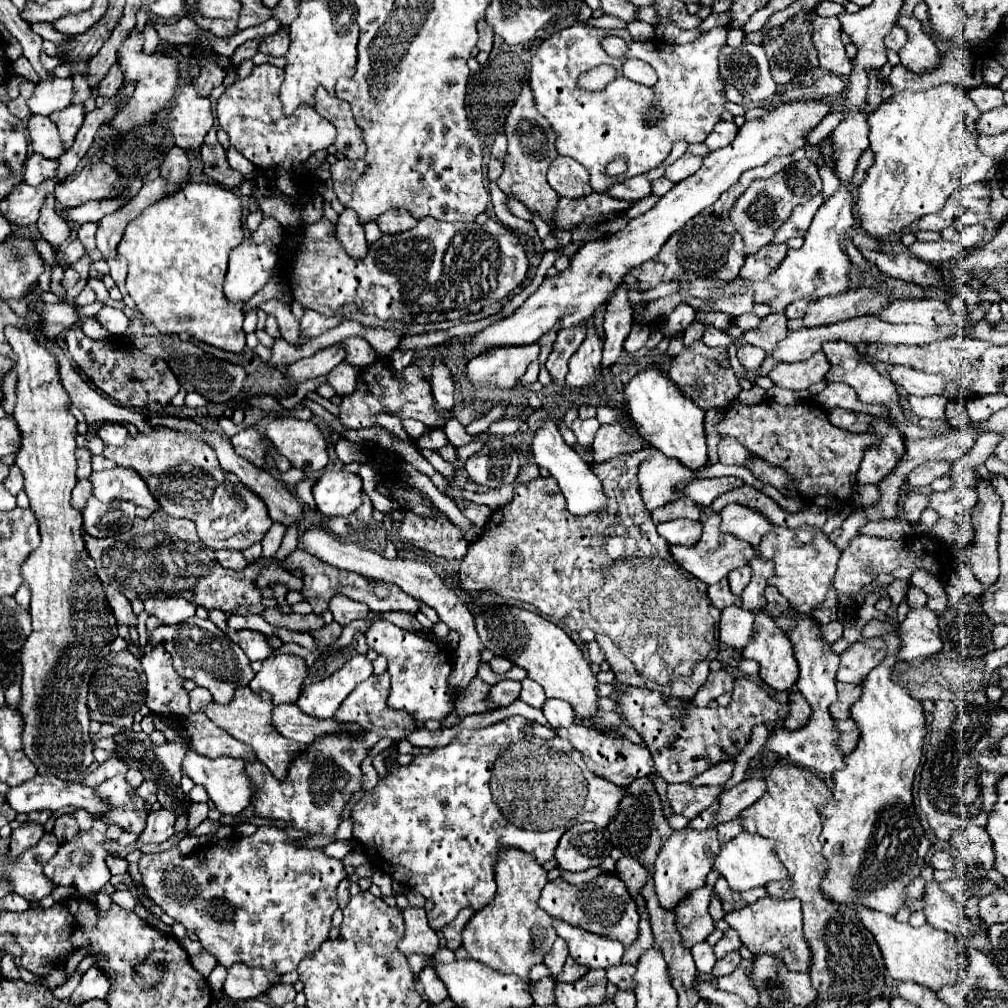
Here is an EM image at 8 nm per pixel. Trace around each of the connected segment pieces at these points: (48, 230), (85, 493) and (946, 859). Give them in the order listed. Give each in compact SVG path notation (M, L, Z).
M49 194L43 208L41 208L41 216L37 220L37 226L39 226L39 232L43 234L43 238L51 246L63 246L71 236L71 226L55 212L53 202L55 202L53 194Z
M77 482L77 488L73 490L73 500L71 504L81 512L89 500L89 492L91 492L91 484L89 482Z
M935 852L931 856L931 864L937 870L949 870L949 868L953 868L953 862L955 860L953 860L953 856L949 852Z

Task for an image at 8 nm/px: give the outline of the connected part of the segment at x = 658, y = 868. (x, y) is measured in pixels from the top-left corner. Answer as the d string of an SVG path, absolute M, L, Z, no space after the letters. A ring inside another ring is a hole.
M707 828L707 830L675 830L673 836L661 846L657 860L655 860L655 872L653 872L653 882L655 882L655 892L659 896L659 904L663 908L675 908L679 900L685 900L693 890L701 888L705 884L707 874L711 872L711 856L719 852L719 842L717 842L717 832Z

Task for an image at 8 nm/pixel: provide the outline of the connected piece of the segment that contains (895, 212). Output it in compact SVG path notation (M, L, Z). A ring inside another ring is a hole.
M941 84L925 92L903 90L879 106L879 110L867 118L871 126L869 142L871 150L875 152L875 164L869 168L855 200L855 212L861 228L867 234L873 234L877 240L885 240L917 222L921 216L939 212L957 188L985 180L985 174L995 166L995 160L977 148L979 116L981 112L969 100L969 92L953 84Z

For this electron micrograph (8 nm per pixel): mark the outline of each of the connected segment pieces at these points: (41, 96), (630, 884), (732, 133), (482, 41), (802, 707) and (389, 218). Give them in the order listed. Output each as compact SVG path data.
M51 78L35 86L33 96L27 100L31 114L49 116L61 108L67 108L73 98L71 78Z
M623 856L615 866L617 866L617 872L619 872L617 876L625 882L625 886L629 888L631 894L635 890L643 888L643 882L647 882L647 870L637 860L631 860L629 856Z
M719 122L715 124L713 132L707 136L705 144L709 146L709 150L717 150L717 148L723 148L727 144L731 144L731 140L735 140L737 136L737 126L735 122Z
M479 20L477 32L479 32L477 48L479 48L479 50L485 50L485 52L491 52L491 46L493 46L493 34L495 34L493 28L491 28L485 20Z
M797 688L789 696L789 708L791 708L791 716L787 716L787 720L785 720L785 728L787 730L797 730L797 728L805 726L809 716L811 716L811 706L801 696L801 692Z
M391 210L391 212L381 214L377 224L383 234L395 234L395 232L405 232L407 228L415 226L417 220L411 218L411 214L407 210Z

